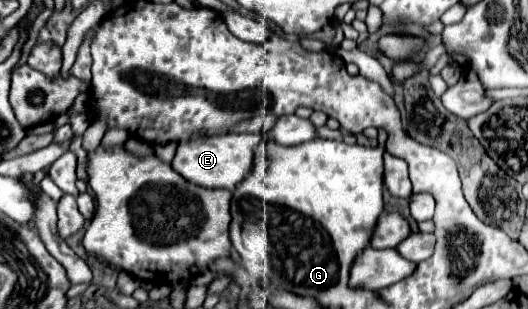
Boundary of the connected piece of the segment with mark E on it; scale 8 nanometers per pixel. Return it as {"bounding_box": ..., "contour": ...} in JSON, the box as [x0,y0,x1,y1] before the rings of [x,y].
{"bounding_box":[172,134,270,190],"contour":[[[222,134],[212,138],[200,138],[196,142],[178,146],[172,168],[196,186],[234,190],[256,164],[256,146],[260,144],[260,140],[266,142],[270,138],[264,138],[264,134]]]}

